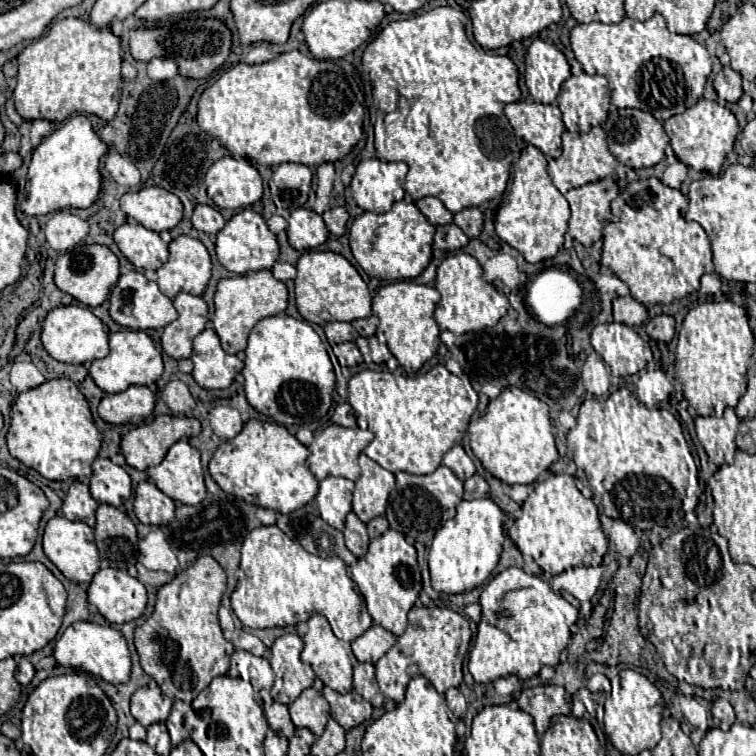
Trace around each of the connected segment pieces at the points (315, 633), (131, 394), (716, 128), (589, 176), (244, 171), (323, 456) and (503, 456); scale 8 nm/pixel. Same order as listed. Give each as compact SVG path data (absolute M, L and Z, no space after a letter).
M314 614L308 620L308 632L302 640L302 662L310 664L326 686L340 694L348 694L352 690L352 662L344 644L334 636L322 614Z
M130 386L118 394L106 394L98 406L98 414L110 424L128 424L134 418L148 418L154 410L156 396L148 386Z
M700 98L698 104L694 104L686 112L664 120L664 130L670 138L670 144L678 160L682 160L686 166L692 166L694 170L704 170L710 174L720 172L724 158L732 150L734 140L740 132L736 116L726 106L706 98Z
M600 126L592 128L588 134L580 134L580 132L564 132L562 134L562 154L560 158L548 158L548 174L554 182L554 186L566 194L570 188L576 186L584 186L588 182L596 182L602 180L606 176L610 176L616 168L616 158L610 154L608 150L608 142L606 142L606 134Z
M224 156L216 160L208 168L204 184L218 208L246 208L262 198L262 178L244 158Z
M328 426L320 434L314 436L314 442L308 446L308 468L318 478L324 480L326 476L342 476L348 480L356 480L360 476L358 468L358 456L360 452L372 442L374 432L372 430L360 430L360 428L344 428L344 426Z
M514 386L504 388L498 398L490 400L486 412L478 420L470 422L468 438L470 438L470 448L472 448L474 456L482 462L482 466L492 476L496 476L498 480L502 480L506 484L532 484L558 458L558 450L554 446L552 424L550 424L550 416L548 416L548 406L544 402L540 402L536 396L530 396Z

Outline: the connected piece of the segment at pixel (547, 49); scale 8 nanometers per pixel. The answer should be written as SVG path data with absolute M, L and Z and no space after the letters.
M536 38L526 54L526 86L536 102L554 104L562 82L570 76L564 54L540 38Z

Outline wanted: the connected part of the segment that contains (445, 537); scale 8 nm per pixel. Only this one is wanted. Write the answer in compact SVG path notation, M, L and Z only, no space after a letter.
M490 498L462 500L456 510L456 516L444 522L444 526L436 532L428 550L432 586L434 590L446 594L460 594L480 586L496 568L504 542L504 512Z

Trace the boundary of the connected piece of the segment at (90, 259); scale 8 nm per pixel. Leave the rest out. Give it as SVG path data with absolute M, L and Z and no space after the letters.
M80 244L72 252L66 252L56 260L54 282L62 292L66 292L66 294L74 296L78 302L94 308L94 306L100 306L108 298L110 288L116 284L118 276L120 276L118 258L106 246Z

